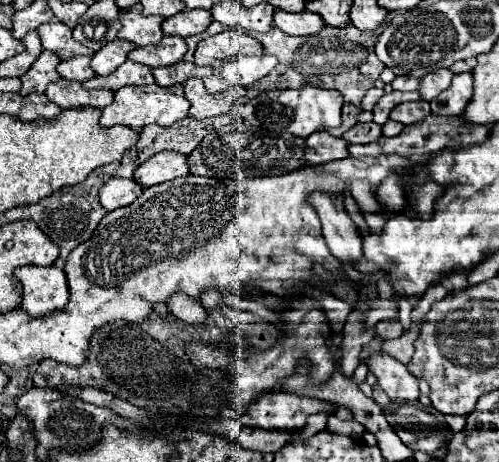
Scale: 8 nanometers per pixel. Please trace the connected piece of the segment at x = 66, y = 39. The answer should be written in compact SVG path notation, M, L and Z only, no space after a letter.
M49 22L37 28L43 48L55 52L61 60L69 60L75 56L91 56L91 48L85 48L71 36L71 28L61 22Z

